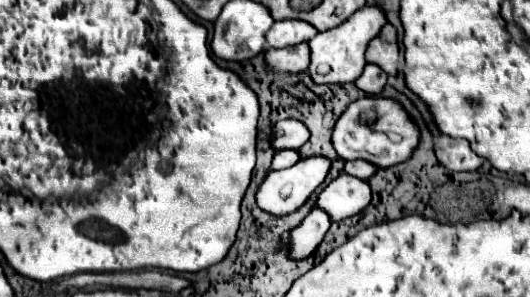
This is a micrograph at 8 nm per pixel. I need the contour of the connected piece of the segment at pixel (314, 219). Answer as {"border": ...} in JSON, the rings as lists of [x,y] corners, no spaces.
{"border":[[[310,211],[310,215],[290,231],[288,237],[288,257],[292,261],[308,259],[316,247],[322,243],[330,227],[330,217],[324,211]]]}

